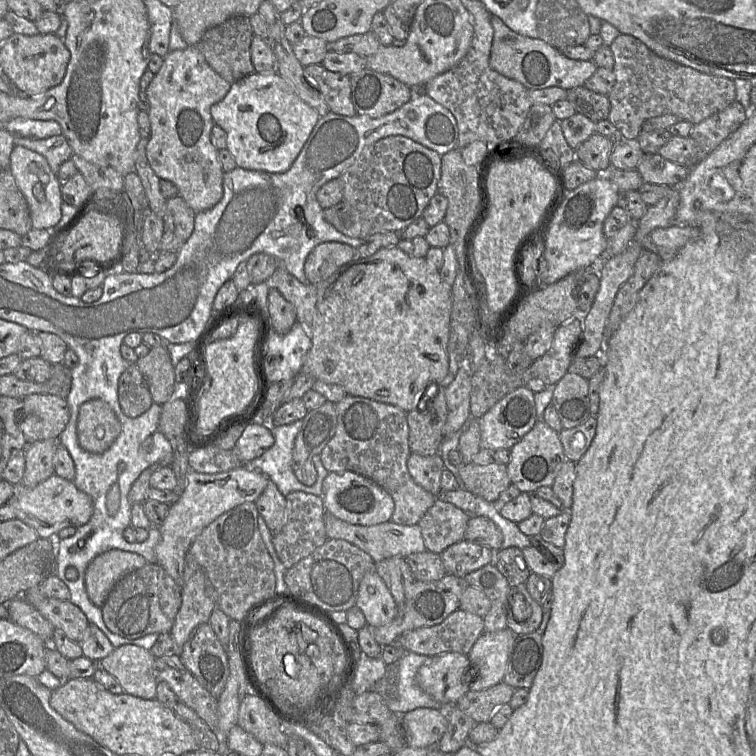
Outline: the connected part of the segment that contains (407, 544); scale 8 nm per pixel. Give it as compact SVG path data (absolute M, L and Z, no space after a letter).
M325 510L325 529L328 539L342 539L366 552L375 563L399 556L405 558L414 553L426 551L419 525L399 525L392 521L372 526L352 525L344 522Z

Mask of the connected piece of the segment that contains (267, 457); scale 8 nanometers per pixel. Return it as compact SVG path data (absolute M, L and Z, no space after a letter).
M302 420L293 423L271 426L275 442L260 457L249 463L242 464L254 471L259 471L273 481L278 490L287 496L293 491L303 491L317 496L323 496L323 480L328 476L321 461L320 454L313 457L313 465L317 472L316 482L312 486L302 484L295 476L292 469L292 455L294 442L303 425Z

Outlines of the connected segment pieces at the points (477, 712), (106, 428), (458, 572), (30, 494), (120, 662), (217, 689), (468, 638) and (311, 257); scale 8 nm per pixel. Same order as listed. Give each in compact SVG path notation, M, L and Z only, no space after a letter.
M501 682L482 691L468 691L455 706L476 723L489 722L498 707L510 702L514 692L513 687Z
M95 398L80 406L77 438L82 449L94 454L103 453L120 433L121 423L105 401Z
M463 539L440 553L446 574L463 578L467 574L490 564L494 551L488 547Z
M56 474L32 488L16 487L16 494L7 503L13 508L16 518L32 527L39 538L55 539L60 530L66 527L80 527L92 516L92 498L79 490L73 481Z
M135 645L115 648L98 662L98 667L111 674L124 692L142 699L156 699L156 658L149 650Z
M209 623L197 626L179 651L186 669L216 699L222 694L229 666L226 649Z
M458 609L440 624L403 633L395 643L405 652L429 657L452 652L467 655L483 632L483 617Z
M324 242L317 245L307 256L304 272L311 284L327 280L339 268L356 257L356 249L339 242Z

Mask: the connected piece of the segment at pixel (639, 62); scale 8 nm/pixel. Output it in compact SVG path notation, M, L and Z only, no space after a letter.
M620 34L609 47L615 60L613 72L616 82L607 95L610 100L608 120L621 132L624 141L636 142L644 122L650 118L671 114L697 125L722 111L735 100L735 85L732 79L708 75L662 58L633 36Z

